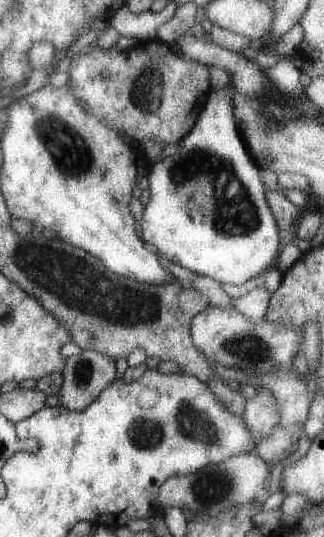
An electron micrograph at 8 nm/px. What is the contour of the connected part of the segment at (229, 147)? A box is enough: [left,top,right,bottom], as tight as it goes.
[140,82,282,285]

